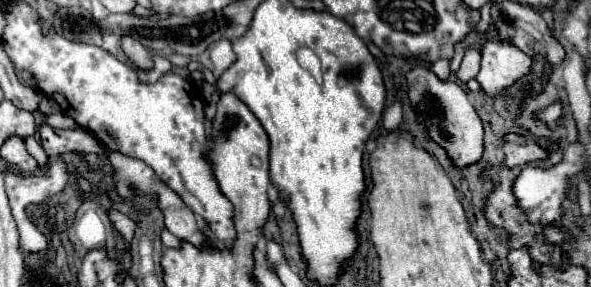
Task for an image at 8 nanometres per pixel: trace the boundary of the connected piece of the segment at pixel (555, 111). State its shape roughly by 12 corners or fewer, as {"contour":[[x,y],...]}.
{"contour":[[561,104],[549,106],[541,112],[541,120],[545,120],[551,128],[555,120],[561,116]]}

